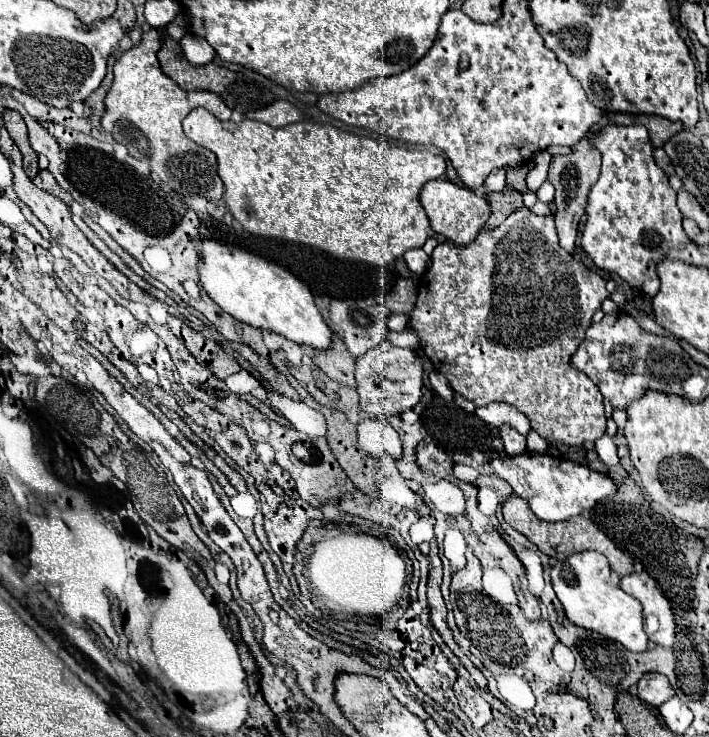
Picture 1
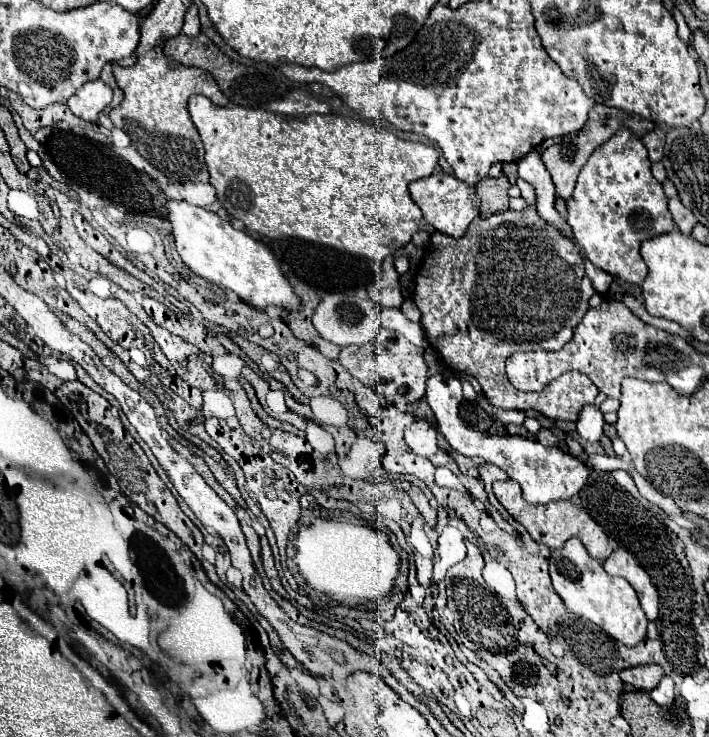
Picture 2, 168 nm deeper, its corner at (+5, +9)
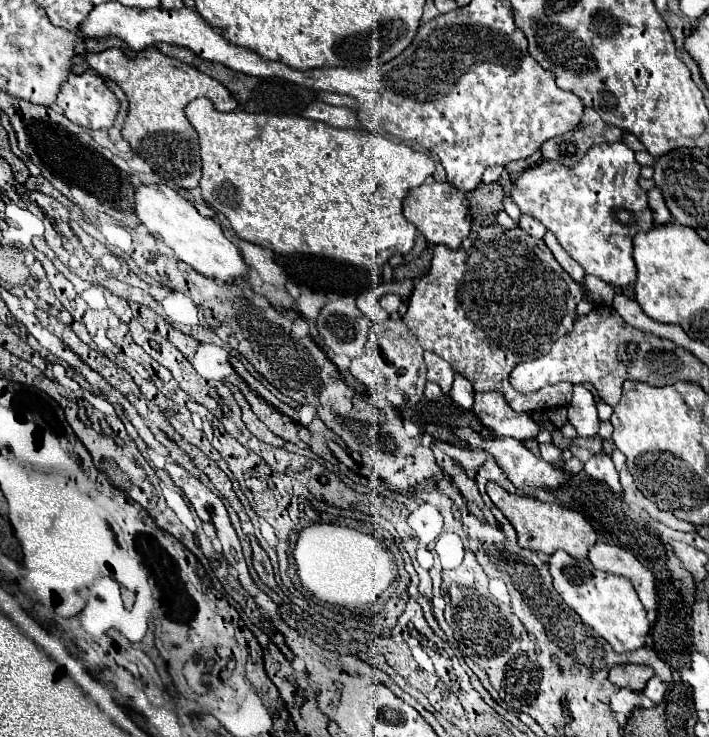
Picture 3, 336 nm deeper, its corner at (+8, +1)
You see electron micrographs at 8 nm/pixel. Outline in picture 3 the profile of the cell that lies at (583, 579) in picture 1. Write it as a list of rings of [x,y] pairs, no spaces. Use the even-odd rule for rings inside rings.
[[[557,550],[549,558],[549,572],[553,576],[553,586],[565,604],[573,608],[585,624],[593,626],[595,632],[603,636],[615,652],[631,652],[645,644],[651,626],[645,618],[647,612],[639,604],[639,598],[627,578],[595,570],[589,562],[579,562],[565,550]]]

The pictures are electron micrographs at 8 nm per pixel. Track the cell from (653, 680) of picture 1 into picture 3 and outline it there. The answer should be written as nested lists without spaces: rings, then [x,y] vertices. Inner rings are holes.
[[[629,664],[629,666],[615,666],[609,670],[609,680],[619,686],[619,688],[631,688],[641,692],[645,688],[645,684],[649,682],[649,678],[653,678],[655,672],[649,666],[637,666],[637,664]]]

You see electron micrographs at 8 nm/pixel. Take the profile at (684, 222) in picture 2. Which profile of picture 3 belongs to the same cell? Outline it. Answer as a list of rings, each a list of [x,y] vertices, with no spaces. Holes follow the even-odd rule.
[[[653,188],[649,192],[649,206],[651,206],[651,212],[653,212],[657,224],[669,224],[669,222],[673,222],[673,216],[671,216],[671,212],[669,212],[669,208],[667,208],[661,192],[659,192],[659,188]]]

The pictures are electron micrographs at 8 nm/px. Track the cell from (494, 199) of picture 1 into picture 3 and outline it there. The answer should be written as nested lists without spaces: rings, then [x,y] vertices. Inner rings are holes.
[[[493,182],[493,184],[479,184],[475,190],[467,192],[471,216],[475,224],[481,226],[491,226],[497,220],[497,214],[503,210],[503,188]]]

